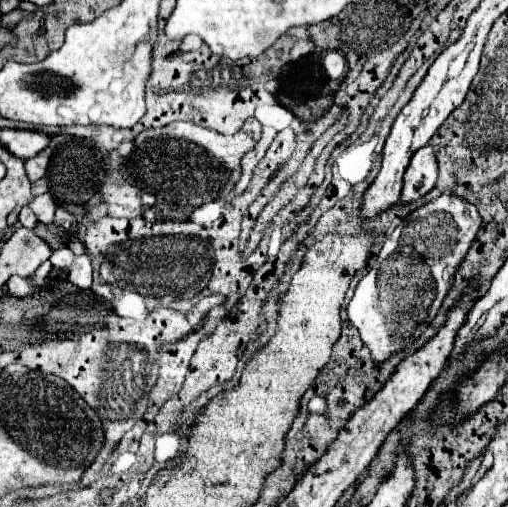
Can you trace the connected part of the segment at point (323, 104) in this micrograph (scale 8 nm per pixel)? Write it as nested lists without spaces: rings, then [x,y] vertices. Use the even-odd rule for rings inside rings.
[[[314,52],[290,66],[284,68],[284,72],[278,78],[280,88],[276,92],[276,98],[282,106],[286,106],[296,118],[304,120],[304,122],[314,122],[320,116],[324,116],[328,112],[328,108],[334,104],[334,90],[330,86],[330,78],[326,76],[324,68],[322,68],[322,60],[320,54]]]

